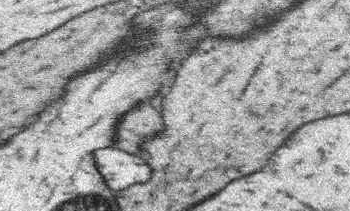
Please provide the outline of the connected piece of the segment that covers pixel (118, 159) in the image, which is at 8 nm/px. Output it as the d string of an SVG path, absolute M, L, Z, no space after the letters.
M120 148L96 152L96 160L100 164L100 172L104 174L112 190L124 190L132 184L144 184L154 174L152 166L146 160Z

